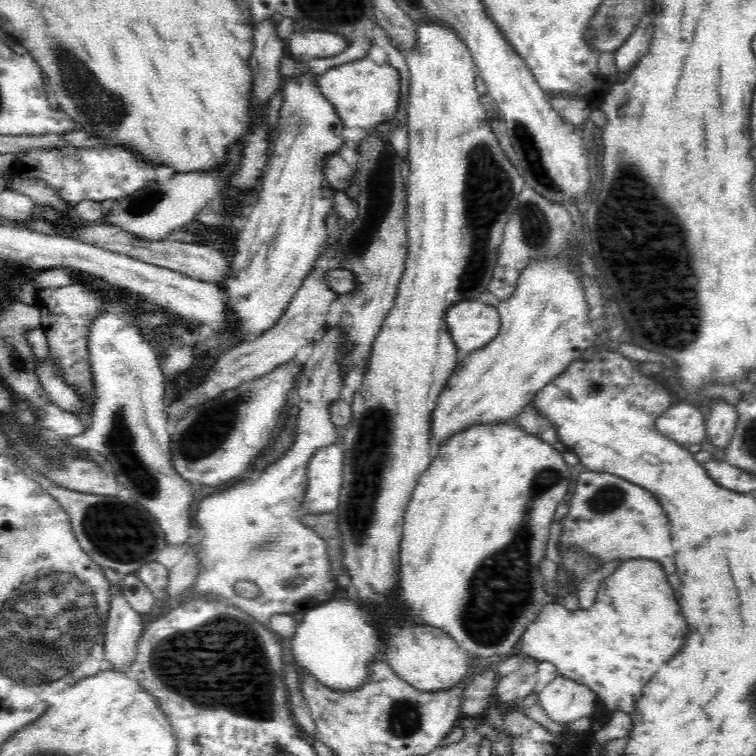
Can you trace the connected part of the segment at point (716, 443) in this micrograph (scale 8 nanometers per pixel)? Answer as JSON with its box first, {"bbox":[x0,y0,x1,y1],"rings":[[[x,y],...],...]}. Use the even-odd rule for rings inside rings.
{"bbox":[706,399,738,456],"rings":[[[718,399],[718,402],[712,404],[710,412],[706,415],[707,440],[712,442],[712,445],[718,450],[717,455],[720,456],[732,440],[733,430],[738,420],[737,408],[724,399]]]}

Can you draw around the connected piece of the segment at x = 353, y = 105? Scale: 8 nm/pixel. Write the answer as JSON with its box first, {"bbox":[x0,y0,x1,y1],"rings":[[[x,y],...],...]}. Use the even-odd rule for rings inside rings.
{"bbox":[316,57,400,129],"rings":[[[362,57],[352,62],[334,66],[317,76],[316,82],[322,95],[334,105],[342,124],[348,128],[371,129],[372,127],[395,118],[400,102],[400,74],[394,66],[376,64]]]}

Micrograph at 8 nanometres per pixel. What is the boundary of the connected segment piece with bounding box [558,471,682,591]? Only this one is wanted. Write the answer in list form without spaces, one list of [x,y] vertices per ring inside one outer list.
[[[584,472],[576,480],[574,495],[562,523],[558,552],[568,547],[578,547],[578,551],[594,555],[602,564],[610,560],[622,559],[622,562],[633,558],[658,561],[671,587],[678,591],[682,586],[677,573],[670,521],[658,499],[643,487],[615,474]]]

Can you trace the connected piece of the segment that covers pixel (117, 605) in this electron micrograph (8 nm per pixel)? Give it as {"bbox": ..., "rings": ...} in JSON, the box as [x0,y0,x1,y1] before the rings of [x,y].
{"bbox":[103,585,144,672],"rings":[[[111,585],[110,590],[114,589],[116,589],[116,594],[110,592],[110,608],[108,608],[106,618],[106,634],[103,641],[104,660],[107,662],[106,668],[125,672],[138,654],[138,640],[144,630],[144,621],[141,614],[138,614],[124,598],[122,588]]]}

